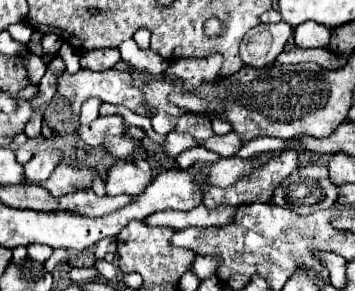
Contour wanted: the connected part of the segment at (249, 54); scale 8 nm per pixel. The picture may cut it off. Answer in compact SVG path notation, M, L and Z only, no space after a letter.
M284 21L250 29L240 43L240 57L244 65L264 67L266 63L274 61L276 55L282 53L292 33L293 28Z

